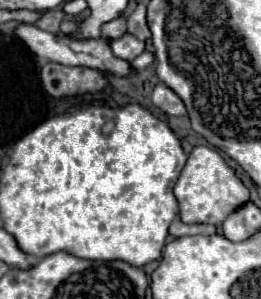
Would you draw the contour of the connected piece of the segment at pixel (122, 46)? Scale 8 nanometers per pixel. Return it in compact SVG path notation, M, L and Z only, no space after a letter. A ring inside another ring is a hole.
M125 33L123 37L109 41L109 45L111 45L111 51L113 51L117 57L127 59L127 61L133 61L135 57L139 57L139 55L145 51L145 41L137 39L137 37L131 35L131 33Z

